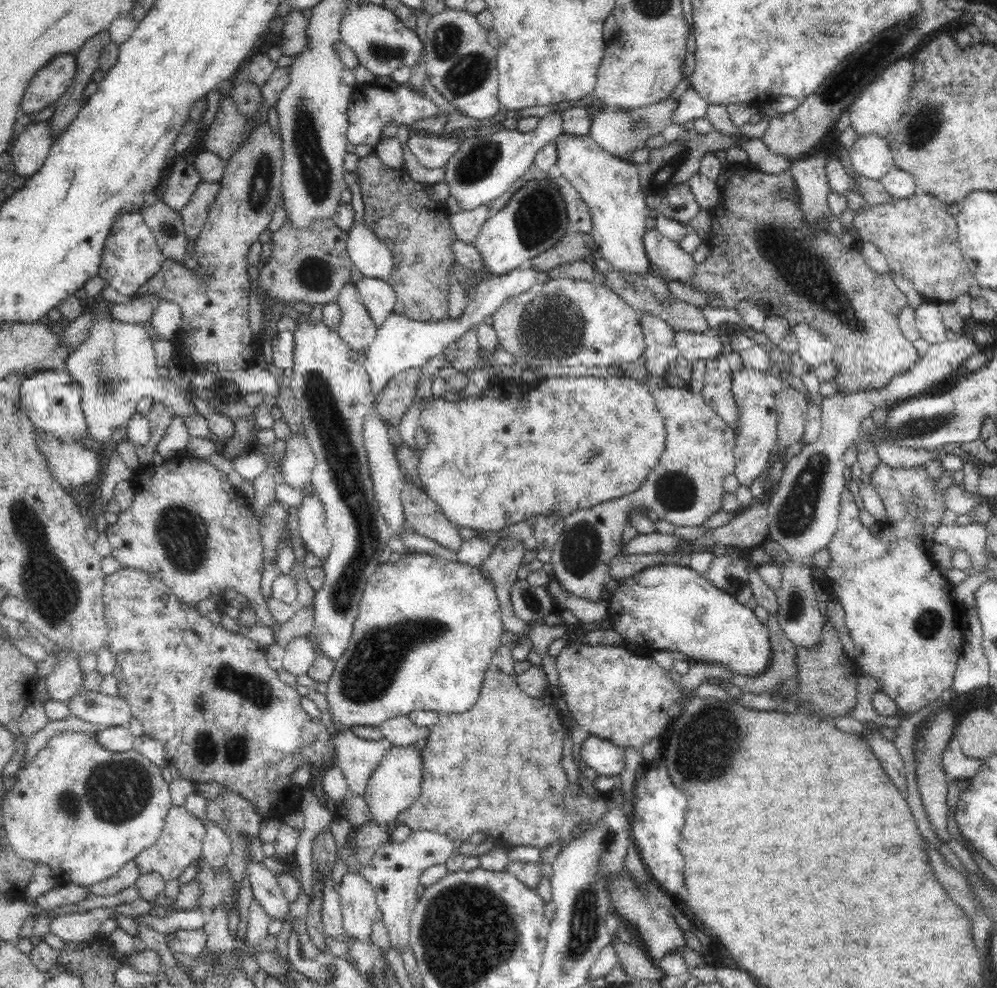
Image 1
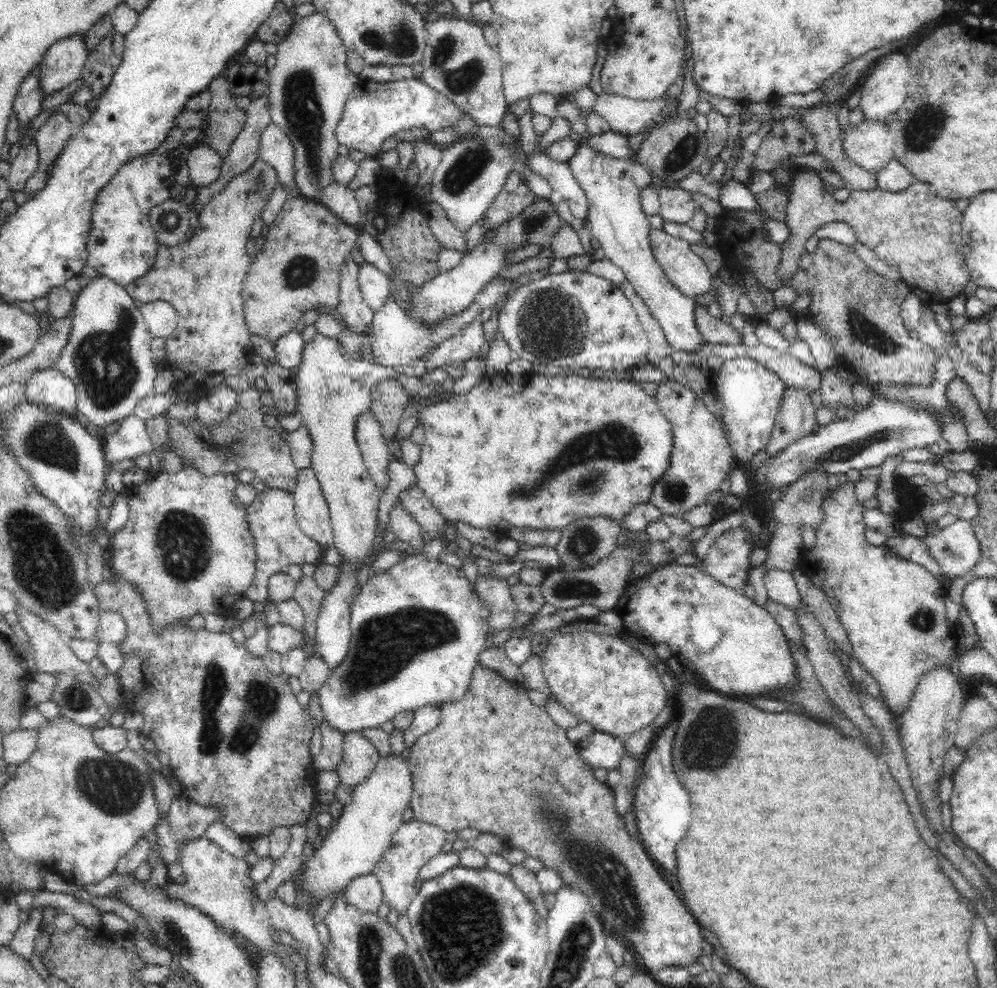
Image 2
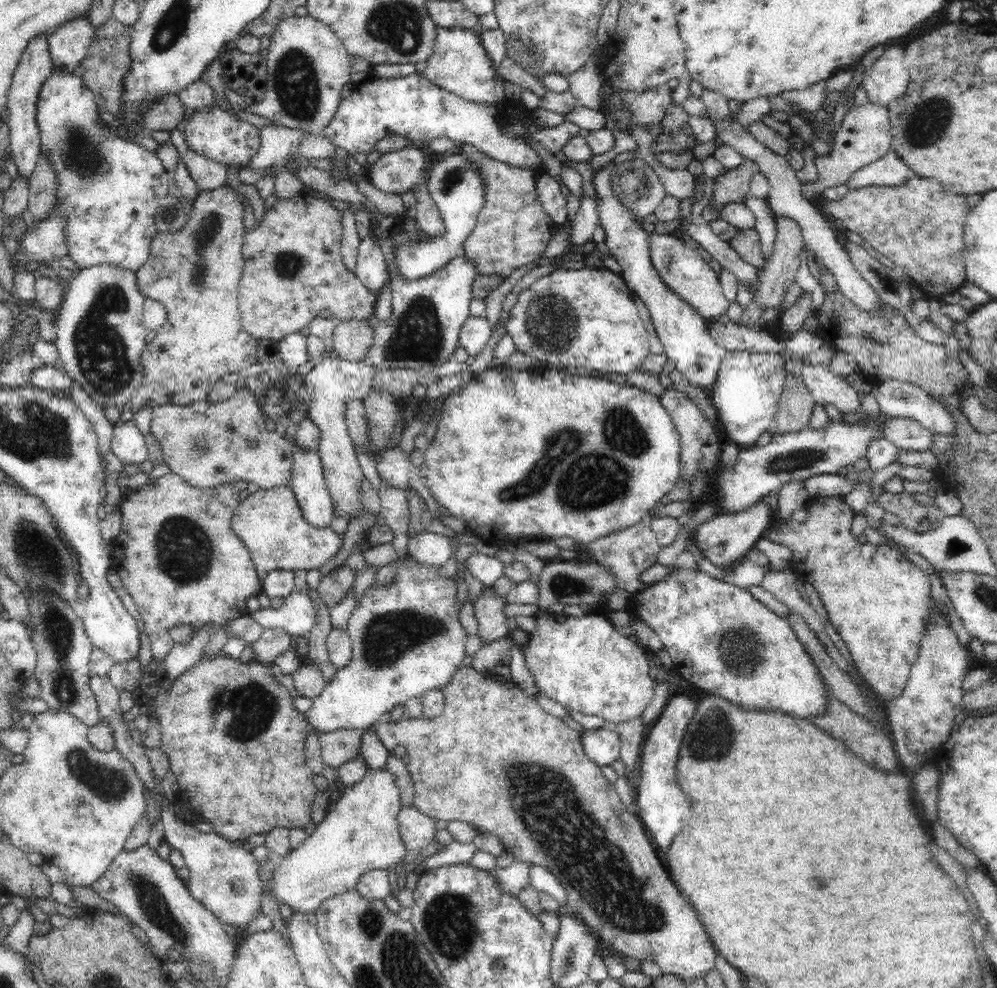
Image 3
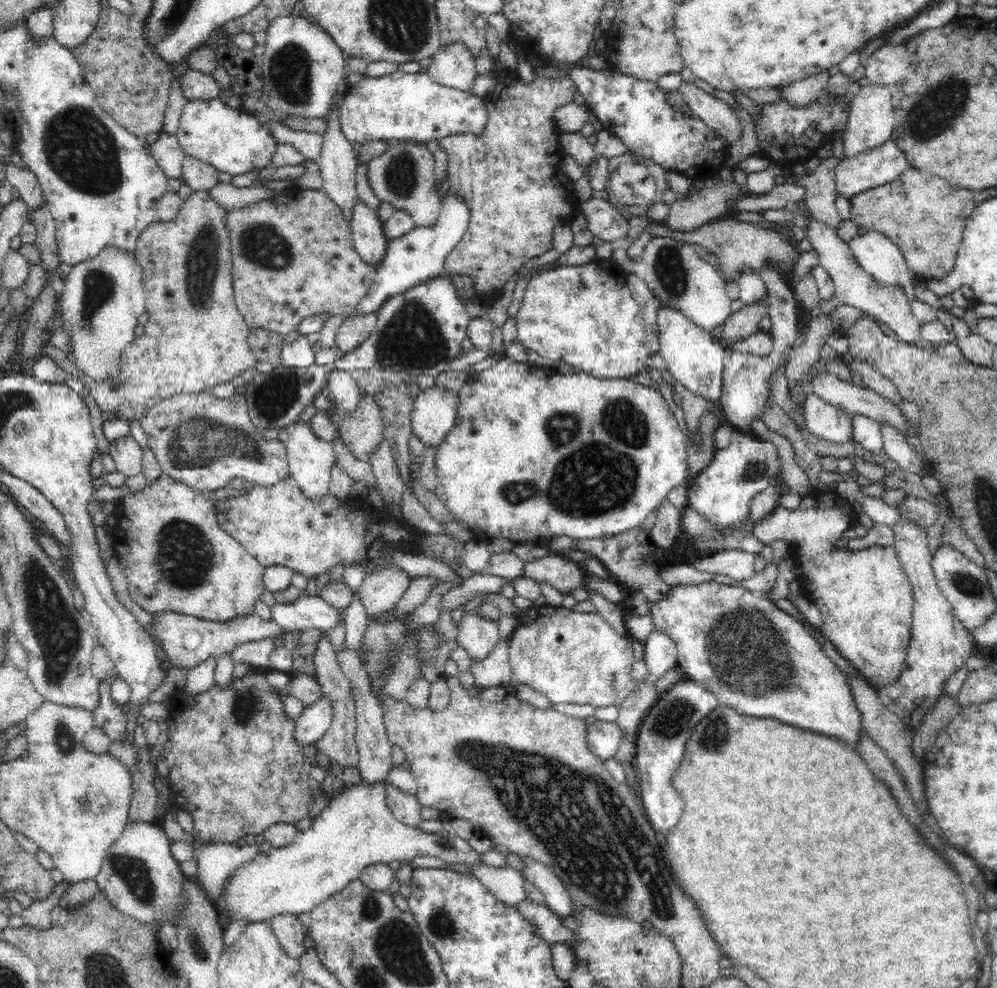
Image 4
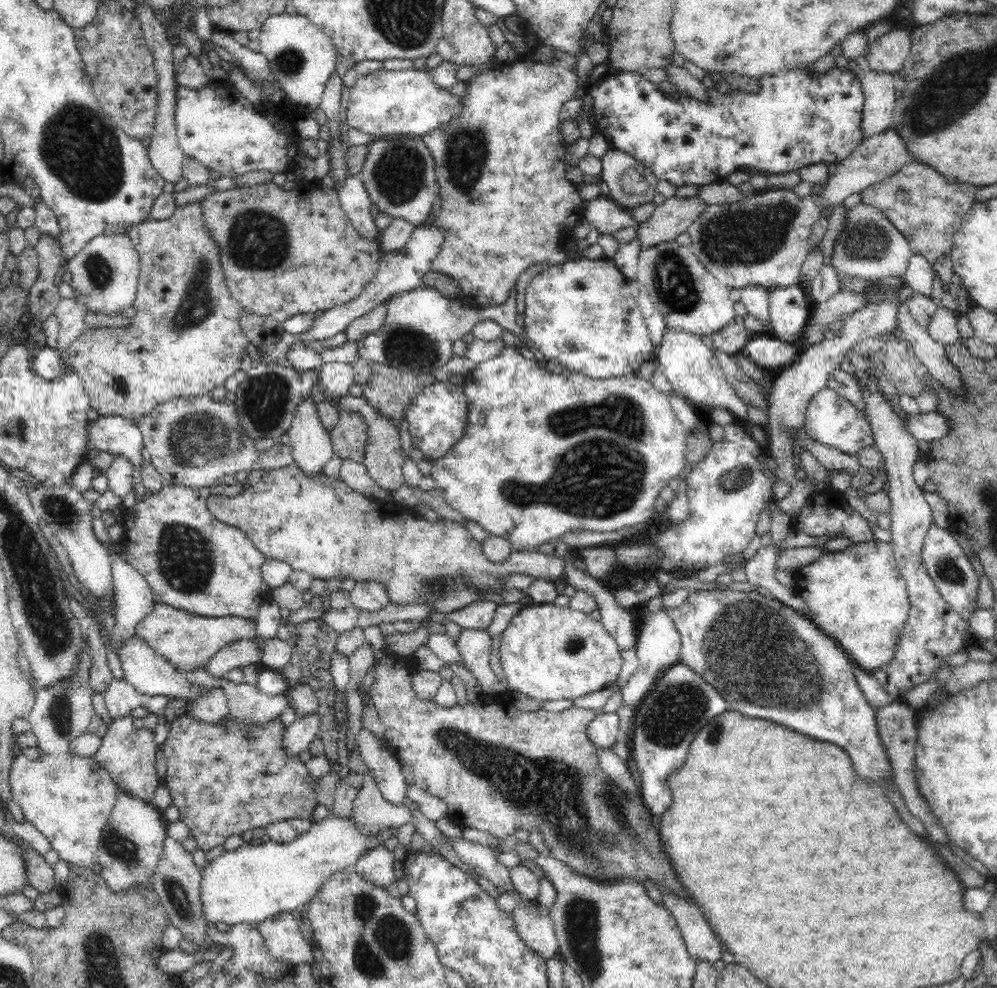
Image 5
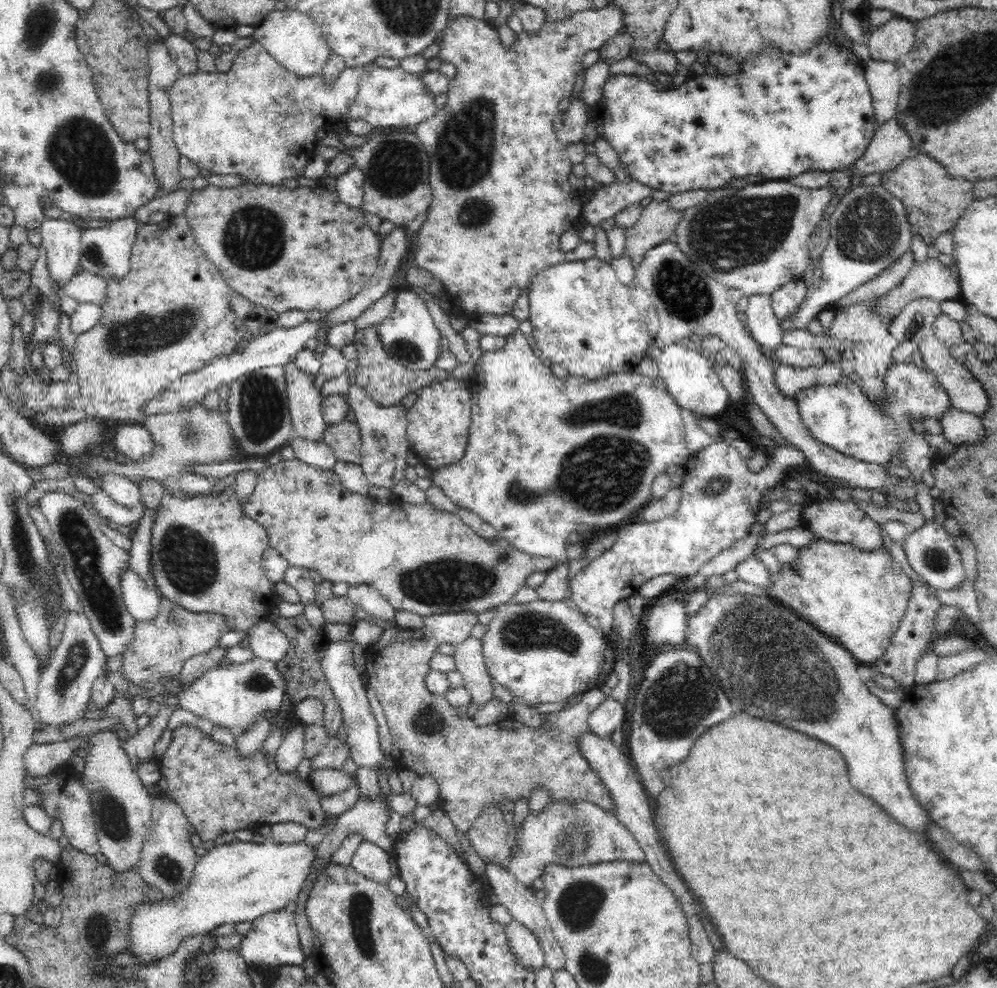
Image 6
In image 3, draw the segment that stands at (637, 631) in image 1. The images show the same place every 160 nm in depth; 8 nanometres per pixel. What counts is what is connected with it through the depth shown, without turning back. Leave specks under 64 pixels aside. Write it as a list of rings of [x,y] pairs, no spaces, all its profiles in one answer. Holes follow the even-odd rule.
[[[674,567],[672,572],[663,580],[648,585],[648,588],[641,589],[640,592],[634,592],[628,598],[628,605],[625,610],[630,614],[631,618],[644,621],[659,636],[666,651],[668,651],[673,660],[675,669],[687,680],[687,687],[696,686],[696,688],[708,690],[713,696],[725,698],[732,704],[750,711],[776,711],[780,714],[788,714],[796,718],[806,718],[809,720],[808,716],[820,716],[826,710],[826,685],[824,685],[820,673],[816,671],[816,667],[812,664],[812,659],[808,658],[802,643],[794,635],[792,628],[788,626],[785,618],[776,615],[776,613],[768,609],[760,601],[754,599],[747,589],[728,584],[723,582],[722,579],[710,577],[698,568]]]

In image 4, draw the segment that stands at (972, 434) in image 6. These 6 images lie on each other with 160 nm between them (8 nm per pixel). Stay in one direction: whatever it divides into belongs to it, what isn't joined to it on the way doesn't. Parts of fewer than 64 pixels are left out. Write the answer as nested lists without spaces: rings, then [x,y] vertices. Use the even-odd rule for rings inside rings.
[[[818,372],[810,386],[811,392],[850,417],[862,415],[879,423],[887,422],[899,432],[906,428],[906,419],[897,405],[892,405],[892,401],[872,389],[866,390],[864,386],[856,386],[856,383],[844,382],[828,372]]]

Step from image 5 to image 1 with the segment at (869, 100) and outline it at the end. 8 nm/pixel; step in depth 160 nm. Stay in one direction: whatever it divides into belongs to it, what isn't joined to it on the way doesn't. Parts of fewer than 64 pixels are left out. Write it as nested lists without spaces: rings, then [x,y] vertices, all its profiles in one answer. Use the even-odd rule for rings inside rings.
[[[878,135],[858,137],[849,150],[849,156],[860,176],[874,181],[880,181],[894,167],[887,137],[882,138]]]

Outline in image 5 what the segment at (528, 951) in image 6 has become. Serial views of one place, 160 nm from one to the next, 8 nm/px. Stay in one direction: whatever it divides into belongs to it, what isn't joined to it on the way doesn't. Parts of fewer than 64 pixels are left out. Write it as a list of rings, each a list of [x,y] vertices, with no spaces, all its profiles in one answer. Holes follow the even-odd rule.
[[[532,901],[518,903],[511,916],[516,922],[518,935],[536,954],[550,959],[559,953],[560,945],[556,939],[554,922],[550,916],[540,915]]]

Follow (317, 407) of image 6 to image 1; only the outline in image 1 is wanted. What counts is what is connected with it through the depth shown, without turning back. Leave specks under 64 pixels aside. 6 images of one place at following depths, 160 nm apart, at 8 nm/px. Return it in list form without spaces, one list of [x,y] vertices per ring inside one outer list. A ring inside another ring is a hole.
[[[317,495],[304,496],[298,510],[300,535],[304,548],[321,561],[323,568],[329,555],[332,537],[328,534],[325,522],[325,509]]]

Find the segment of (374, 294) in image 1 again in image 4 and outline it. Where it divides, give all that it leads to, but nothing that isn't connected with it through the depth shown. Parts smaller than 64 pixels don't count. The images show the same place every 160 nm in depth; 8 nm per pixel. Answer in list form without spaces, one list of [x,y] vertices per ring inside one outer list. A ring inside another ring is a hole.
[[[358,199],[351,220],[353,246],[360,259],[374,268],[384,258],[390,242],[383,231],[383,223],[375,209]]]

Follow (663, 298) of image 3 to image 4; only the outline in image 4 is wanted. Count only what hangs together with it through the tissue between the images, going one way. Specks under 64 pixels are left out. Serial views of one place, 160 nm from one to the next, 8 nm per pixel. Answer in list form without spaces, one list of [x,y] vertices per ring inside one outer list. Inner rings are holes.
[[[655,296],[654,299],[656,299],[656,326],[658,327],[659,351],[666,361],[669,372],[672,373],[672,376],[674,376],[684,388],[690,390],[690,392],[716,403],[718,396],[720,396],[722,372],[724,368],[723,360],[727,349],[722,345],[721,341],[716,340],[715,337],[710,334],[710,331],[704,330],[691,320],[688,320],[683,312],[675,308],[670,308],[666,304],[661,304]]]

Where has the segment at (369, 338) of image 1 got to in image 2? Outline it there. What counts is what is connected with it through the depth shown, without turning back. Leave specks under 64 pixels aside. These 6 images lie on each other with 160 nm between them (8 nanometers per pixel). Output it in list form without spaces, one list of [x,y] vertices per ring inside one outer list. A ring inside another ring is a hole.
[[[349,256],[340,267],[338,304],[334,309],[340,315],[340,322],[344,321],[343,329],[368,334],[374,312],[364,302],[358,275],[358,266]]]

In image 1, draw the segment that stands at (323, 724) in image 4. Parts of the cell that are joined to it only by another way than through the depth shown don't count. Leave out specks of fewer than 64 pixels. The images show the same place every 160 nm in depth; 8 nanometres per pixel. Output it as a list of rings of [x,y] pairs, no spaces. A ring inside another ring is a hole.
[[[407,552],[394,563],[382,563],[374,572],[359,604],[359,613],[353,624],[353,633],[345,653],[335,661],[333,675],[329,678],[327,693],[329,711],[344,729],[356,726],[379,727],[388,718],[397,718],[412,711],[432,711],[436,714],[460,714],[469,711],[479,699],[482,683],[487,668],[492,666],[492,658],[496,656],[498,648],[502,646],[502,634],[506,631],[501,619],[501,608],[496,595],[496,585],[492,579],[484,576],[482,569],[464,564],[457,560],[448,561],[448,558],[435,558],[420,552]]]

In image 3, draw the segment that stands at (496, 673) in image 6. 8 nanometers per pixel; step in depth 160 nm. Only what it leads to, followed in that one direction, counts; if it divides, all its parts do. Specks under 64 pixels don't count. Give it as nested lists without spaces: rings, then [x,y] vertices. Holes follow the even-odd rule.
[[[545,613],[535,619],[537,627],[531,633],[525,647],[526,666],[532,675],[532,682],[540,692],[548,695],[558,704],[569,706],[576,712],[604,719],[607,727],[617,727],[624,722],[641,717],[646,707],[654,698],[656,683],[648,673],[649,664],[646,651],[632,638],[620,635],[606,616],[594,613],[584,614],[580,618],[568,618],[561,613]]]

